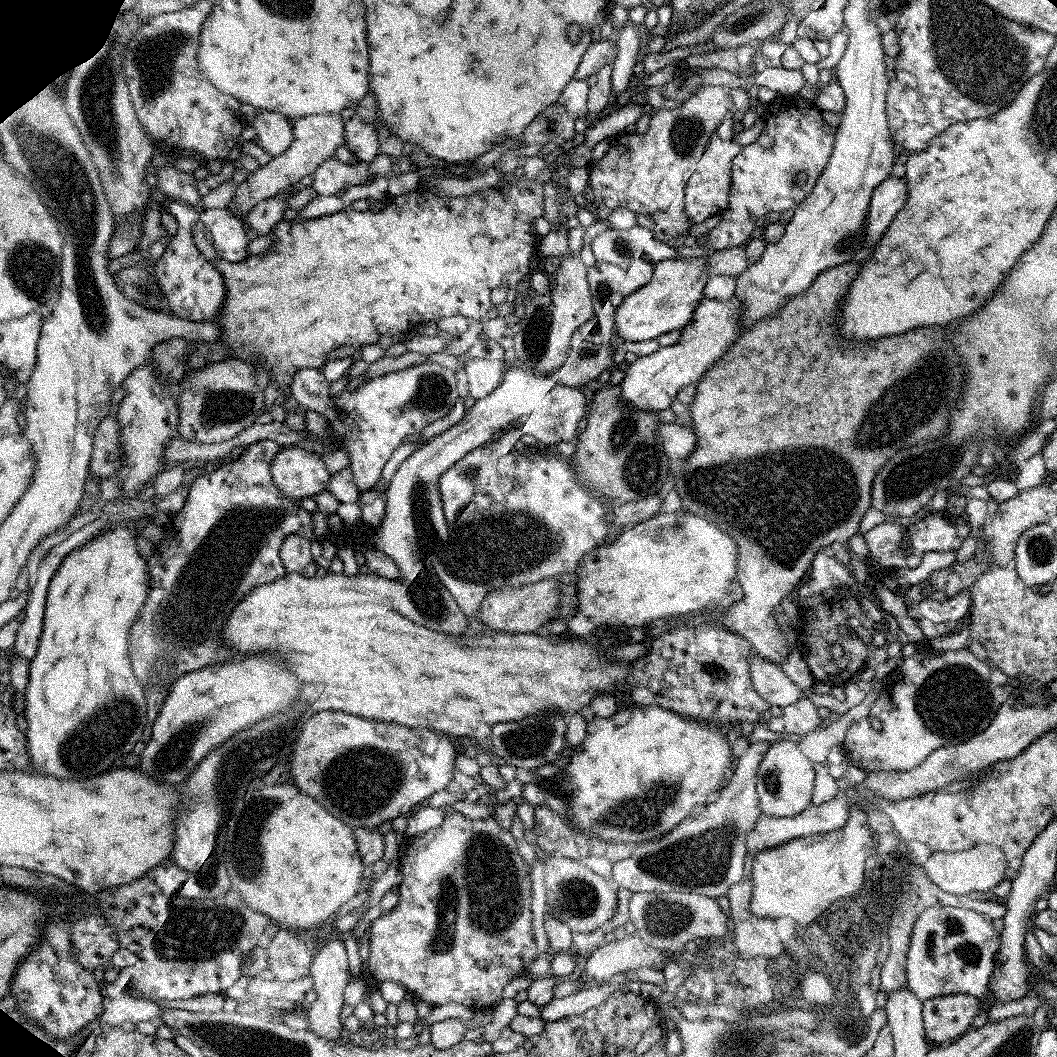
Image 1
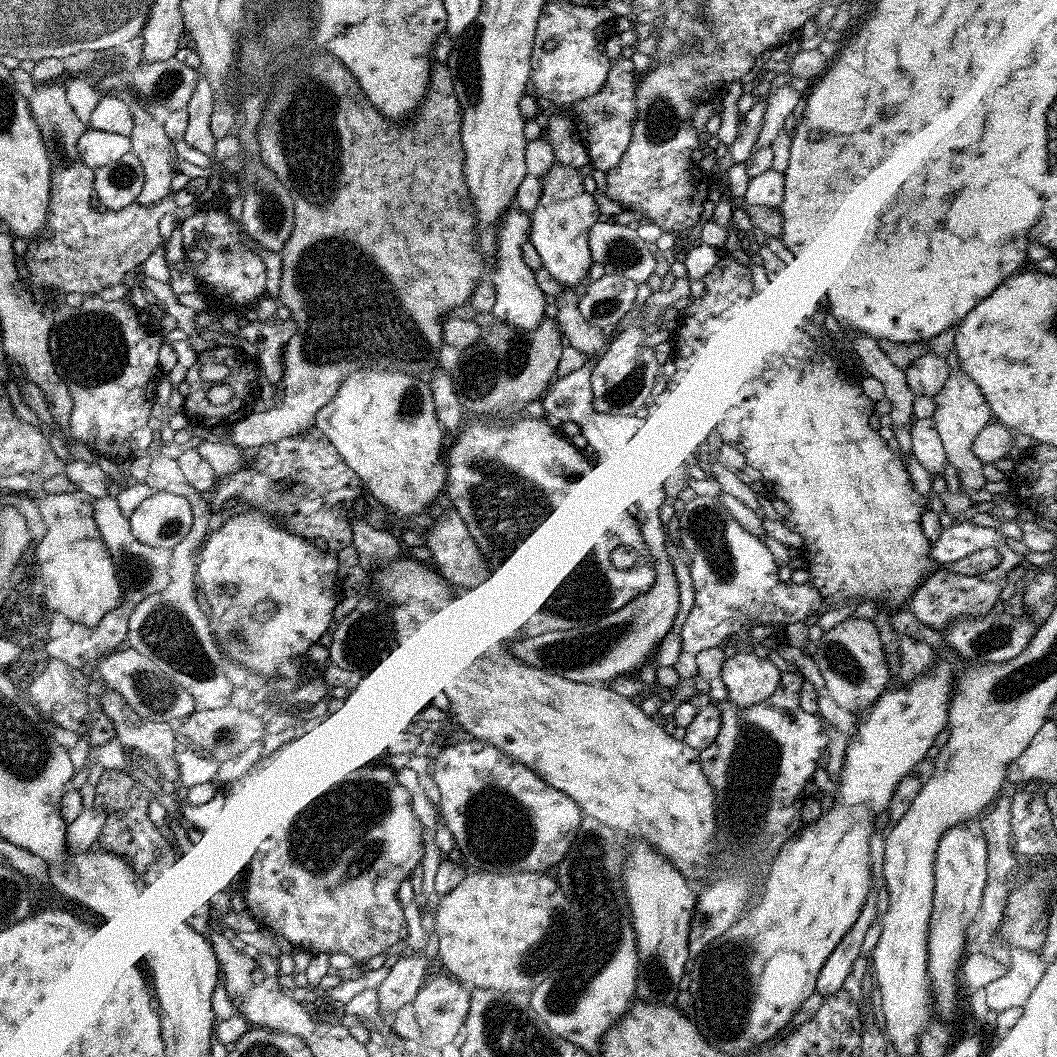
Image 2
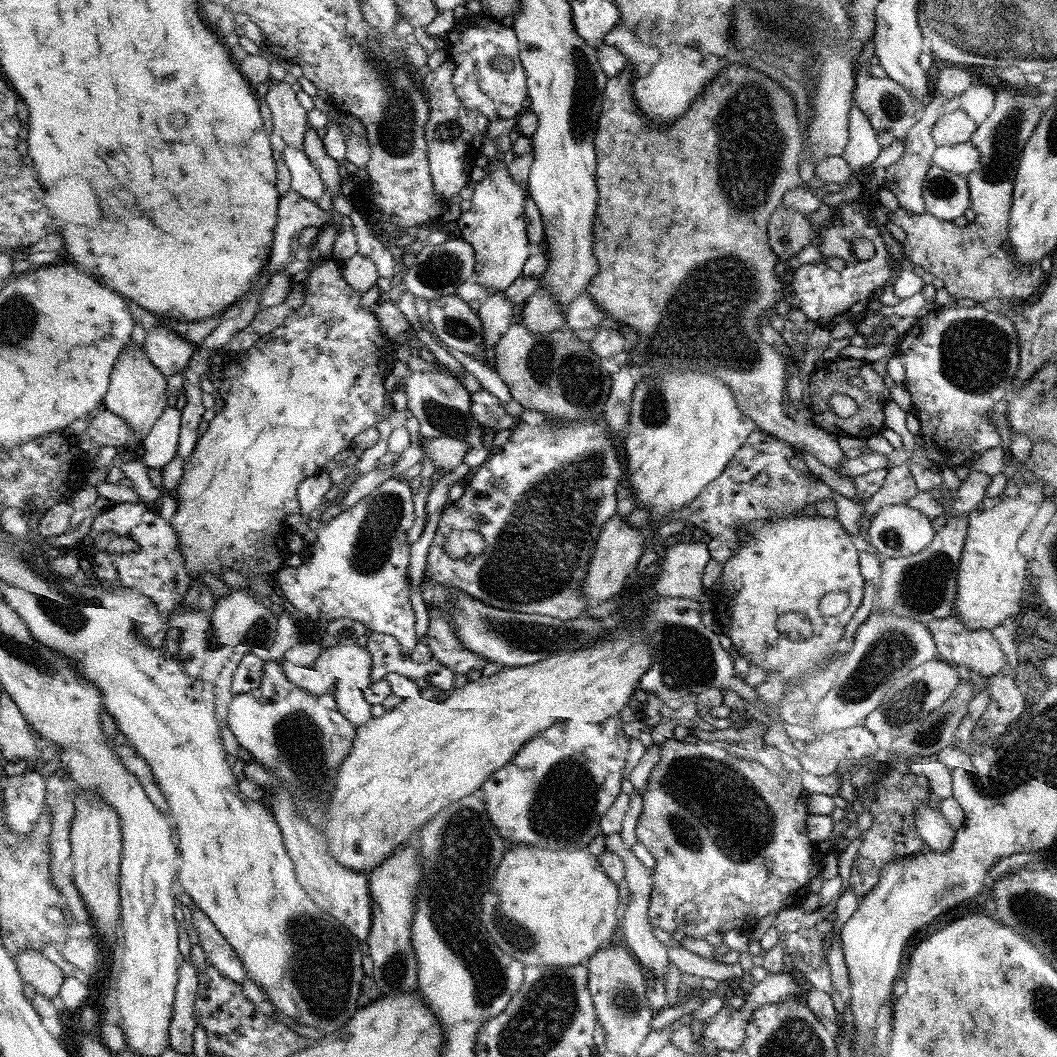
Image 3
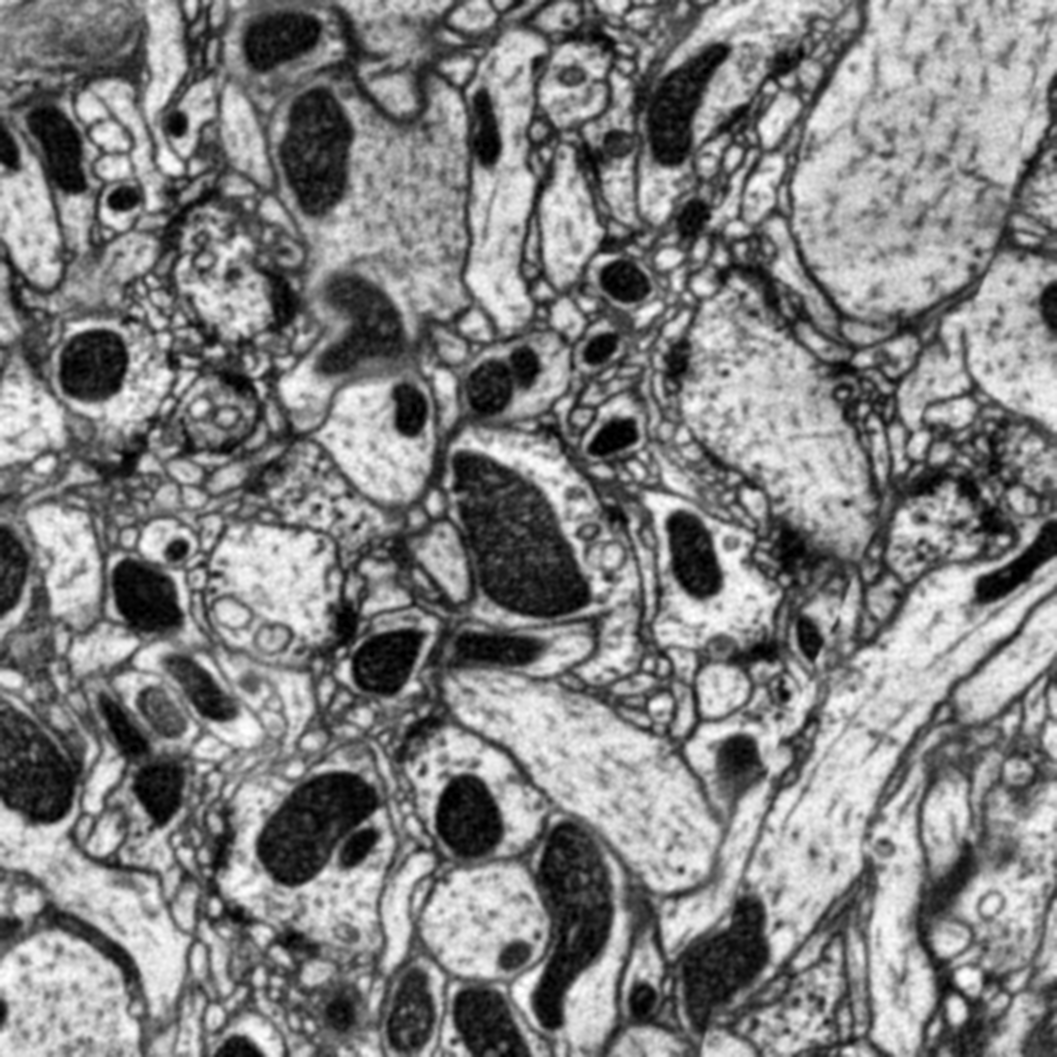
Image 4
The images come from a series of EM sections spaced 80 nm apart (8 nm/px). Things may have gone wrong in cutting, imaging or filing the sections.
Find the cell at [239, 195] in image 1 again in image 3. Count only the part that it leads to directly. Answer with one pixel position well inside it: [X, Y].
[137, 390]

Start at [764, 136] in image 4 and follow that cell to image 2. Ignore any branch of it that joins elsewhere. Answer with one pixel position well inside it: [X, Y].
[779, 106]

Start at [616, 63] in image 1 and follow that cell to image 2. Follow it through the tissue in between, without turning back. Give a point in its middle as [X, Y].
[752, 124]

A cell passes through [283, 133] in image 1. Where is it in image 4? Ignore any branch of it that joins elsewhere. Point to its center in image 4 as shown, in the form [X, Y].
[956, 414]

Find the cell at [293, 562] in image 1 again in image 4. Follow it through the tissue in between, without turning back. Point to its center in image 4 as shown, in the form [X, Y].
[686, 717]

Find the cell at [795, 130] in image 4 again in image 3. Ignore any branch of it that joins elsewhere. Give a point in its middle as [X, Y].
[305, 181]

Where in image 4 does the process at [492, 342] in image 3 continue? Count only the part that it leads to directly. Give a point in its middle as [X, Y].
[565, 318]

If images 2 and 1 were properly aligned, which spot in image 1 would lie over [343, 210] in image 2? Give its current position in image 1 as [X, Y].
[850, 429]

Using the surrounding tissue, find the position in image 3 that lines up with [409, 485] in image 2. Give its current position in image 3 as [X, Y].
[653, 499]

